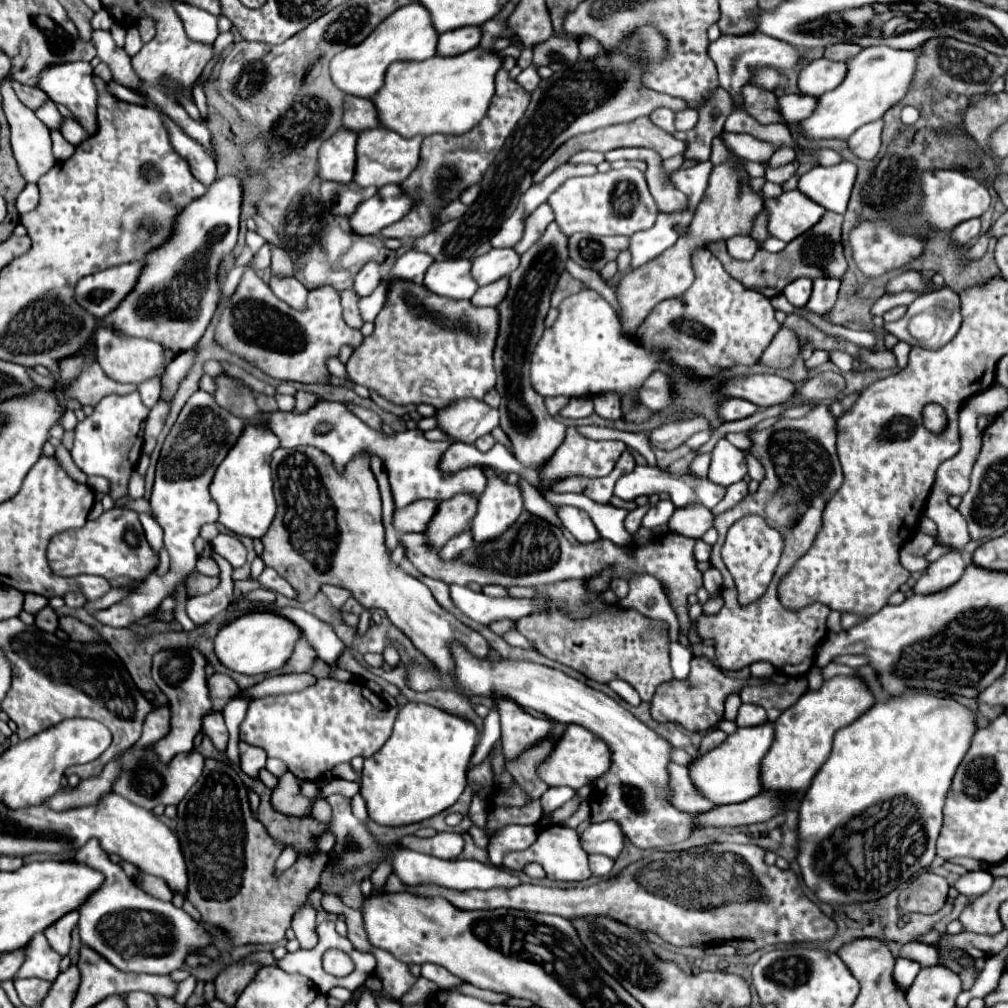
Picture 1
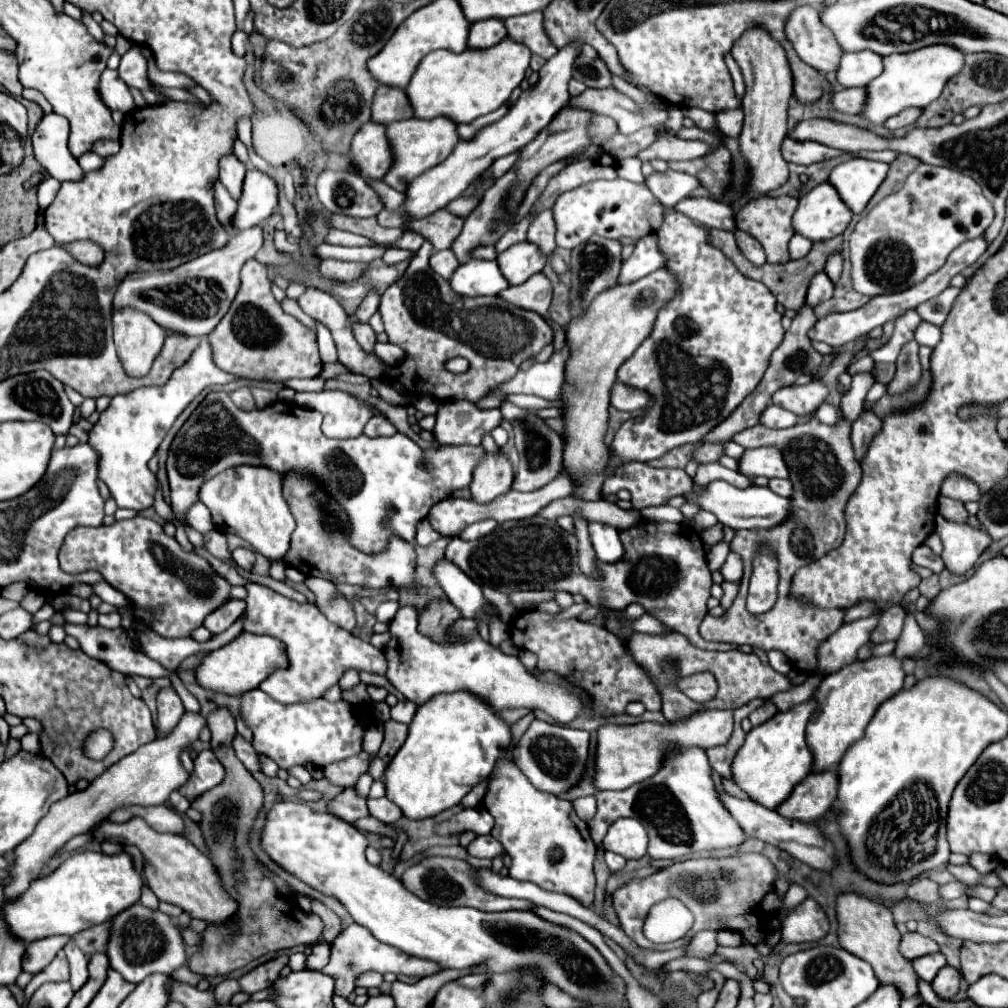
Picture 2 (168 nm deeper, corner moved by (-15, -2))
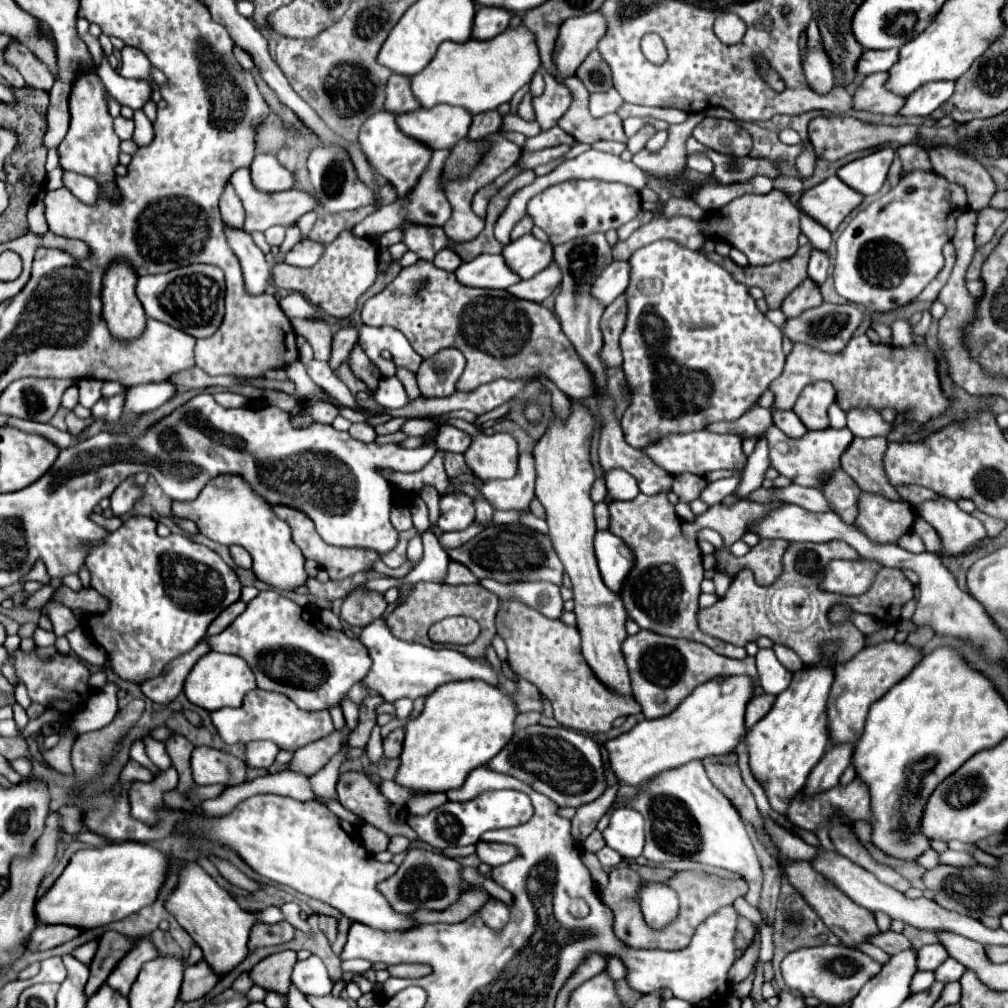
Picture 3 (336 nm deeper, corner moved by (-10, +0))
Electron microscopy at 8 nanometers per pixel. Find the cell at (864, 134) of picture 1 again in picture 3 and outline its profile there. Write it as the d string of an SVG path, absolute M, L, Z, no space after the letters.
M927 83L927 87L919 87L911 99L905 99L899 115L903 117L927 117L941 103L945 103L953 93L953 83Z

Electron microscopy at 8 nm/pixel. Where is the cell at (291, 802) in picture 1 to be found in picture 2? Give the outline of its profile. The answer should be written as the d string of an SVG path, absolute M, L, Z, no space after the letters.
M348 787L336 799L332 799L328 803L328 811L334 813L334 815L338 815L340 819L344 819L348 823L354 823L356 819L368 815L366 797L360 797L354 787Z

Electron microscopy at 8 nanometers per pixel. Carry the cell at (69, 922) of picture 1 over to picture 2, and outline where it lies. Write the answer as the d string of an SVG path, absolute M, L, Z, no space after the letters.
M70 941L64 947L68 961L70 961L70 985L74 991L78 991L86 981L88 981L88 959L86 955L74 945L74 941Z

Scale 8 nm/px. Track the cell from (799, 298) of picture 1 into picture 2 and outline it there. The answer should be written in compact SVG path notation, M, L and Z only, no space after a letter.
M824 271L816 273L816 277L812 277L810 281L810 287L808 287L808 295L806 295L806 303L816 307L820 301L828 301L832 297L832 291L834 291L834 285L832 281L826 277Z

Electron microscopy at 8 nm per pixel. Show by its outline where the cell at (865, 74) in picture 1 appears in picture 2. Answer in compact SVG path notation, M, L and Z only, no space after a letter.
M948 43L928 45L912 53L888 55L884 57L884 73L868 85L868 107L862 113L862 117L866 117L872 123L884 123L888 117L900 113L906 107L924 109L940 97L944 85L952 77L956 77L956 73L960 73L962 67L964 53Z

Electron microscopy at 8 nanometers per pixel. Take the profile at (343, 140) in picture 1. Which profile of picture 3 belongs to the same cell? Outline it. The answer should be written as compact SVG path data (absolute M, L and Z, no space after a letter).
M377 111L363 123L363 127L359 131L359 145L361 145L369 165L379 175L383 175L391 185L395 185L395 189L401 191L401 197L417 183L419 175L423 173L423 169L427 167L427 163L431 159L431 151L423 143L419 143L399 131L399 127L395 125L395 115L391 115L389 111Z

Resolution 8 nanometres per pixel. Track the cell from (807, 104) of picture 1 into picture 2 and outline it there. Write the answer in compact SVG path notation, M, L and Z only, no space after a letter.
M854 87L854 89L842 89L834 93L832 97L834 109L850 115L860 115L860 109L864 109L864 87Z

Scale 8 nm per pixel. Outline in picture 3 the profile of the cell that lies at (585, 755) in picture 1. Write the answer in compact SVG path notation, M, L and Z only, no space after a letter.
M747 677L711 679L697 687L673 713L659 719L643 719L631 731L605 741L615 779L623 785L641 785L691 759L733 751L745 733L745 705L751 697L753 683Z

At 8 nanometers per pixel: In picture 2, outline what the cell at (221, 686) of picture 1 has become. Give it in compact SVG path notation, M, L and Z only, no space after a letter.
M216 709L208 715L208 729L212 731L212 751L224 765L226 777L224 783L196 797L196 801L192 801L192 807L202 811L200 823L204 839L214 855L212 861L218 867L224 889L238 901L238 913L232 921L232 927L236 927L236 931L232 931L230 927L206 927L202 947L188 959L188 967L196 975L216 977L232 973L234 969L242 969L244 965L266 953L316 943L322 933L322 921L318 915L304 913L296 903L280 899L274 883L262 875L260 863L248 847L248 831L256 821L258 809L262 807L264 793L260 783L240 763L232 749L232 739L236 735L234 717L226 709Z

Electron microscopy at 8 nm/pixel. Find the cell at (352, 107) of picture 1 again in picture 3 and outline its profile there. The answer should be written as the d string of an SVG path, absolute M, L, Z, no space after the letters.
M391 75L387 81L387 99L385 99L385 111L401 115L401 113L411 113L417 111L421 105L411 93L409 79L403 75Z

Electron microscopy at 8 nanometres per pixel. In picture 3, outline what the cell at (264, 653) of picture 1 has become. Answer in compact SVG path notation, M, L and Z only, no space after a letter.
M219 651L205 653L195 663L195 667L191 669L185 681L187 699L193 705L203 707L207 711L215 711L221 707L239 707L245 693L251 689L255 689L255 675L249 669L247 661L243 661L239 655L229 655L229 653L219 653Z

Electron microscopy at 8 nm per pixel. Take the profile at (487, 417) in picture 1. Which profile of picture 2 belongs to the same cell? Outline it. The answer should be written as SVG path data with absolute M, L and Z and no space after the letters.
M448 401L440 405L432 433L438 445L480 445L482 435L498 427L500 421L498 409L480 411L470 401Z

